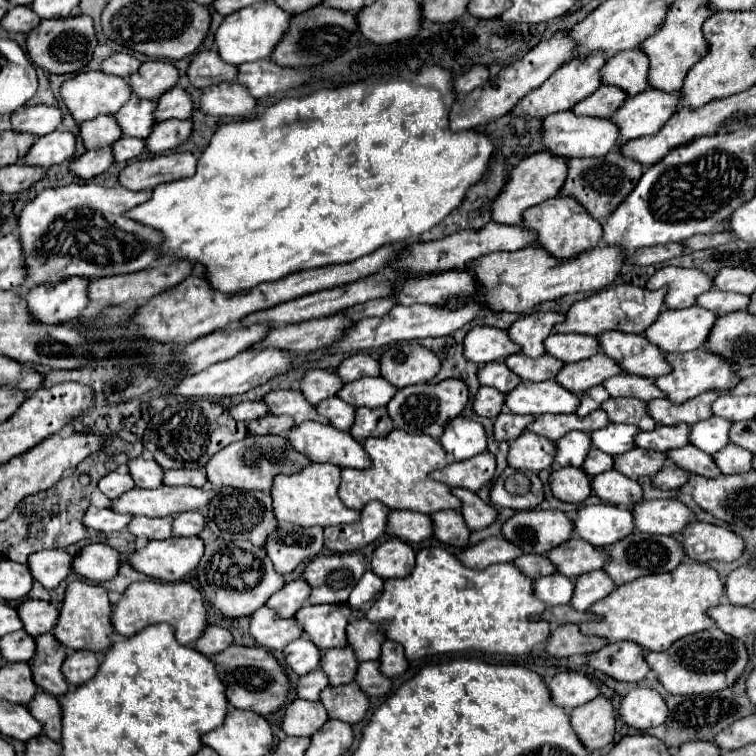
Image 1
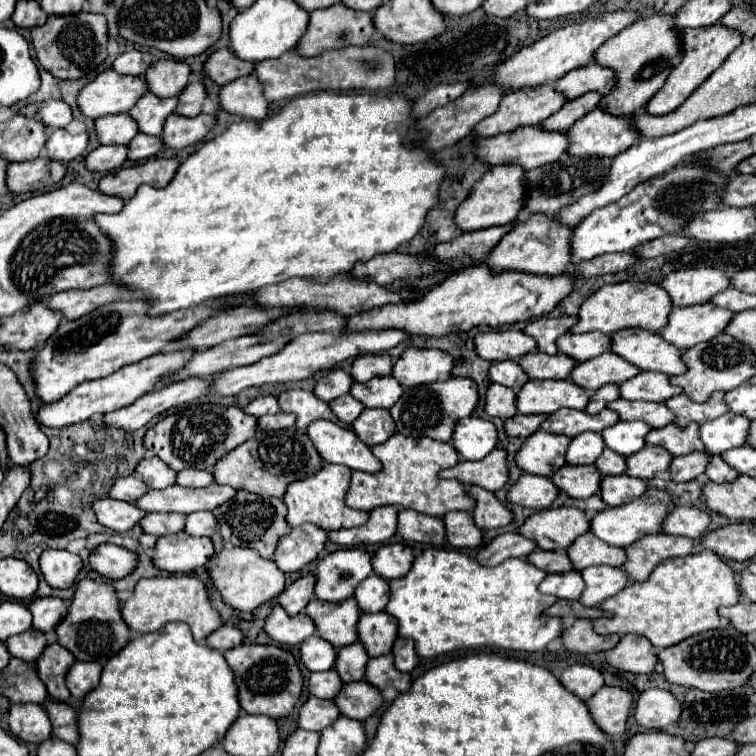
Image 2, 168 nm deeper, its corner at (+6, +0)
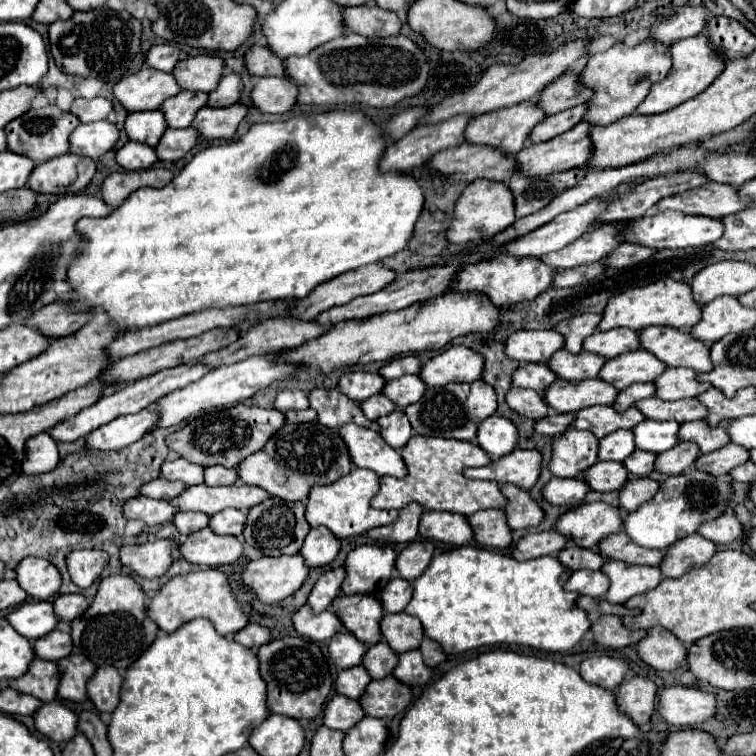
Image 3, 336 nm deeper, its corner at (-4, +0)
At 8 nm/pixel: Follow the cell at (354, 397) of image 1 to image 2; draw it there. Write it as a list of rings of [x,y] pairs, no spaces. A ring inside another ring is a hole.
[[[376,377],[372,381],[354,383],[350,387],[350,395],[362,401],[362,405],[370,409],[376,409],[376,407],[390,409],[400,399],[402,393],[404,389],[394,377]]]

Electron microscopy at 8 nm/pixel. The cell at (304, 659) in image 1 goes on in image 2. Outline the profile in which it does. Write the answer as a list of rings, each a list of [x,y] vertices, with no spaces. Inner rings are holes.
[[[312,635],[306,641],[302,641],[298,651],[300,651],[300,661],[308,671],[328,671],[334,667],[336,649],[318,635]]]

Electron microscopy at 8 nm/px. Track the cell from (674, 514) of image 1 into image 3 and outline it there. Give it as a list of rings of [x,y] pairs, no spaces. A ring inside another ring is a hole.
[[[726,513],[726,515],[720,515],[718,519],[714,521],[708,521],[700,527],[700,535],[714,541],[714,543],[732,543],[736,539],[742,537],[742,523],[736,519],[734,513]]]

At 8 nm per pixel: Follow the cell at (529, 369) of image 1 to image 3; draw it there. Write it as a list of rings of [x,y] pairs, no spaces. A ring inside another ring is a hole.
[[[560,349],[552,355],[548,365],[560,379],[568,381],[580,381],[580,379],[592,379],[598,377],[602,365],[606,363],[604,357],[592,355],[588,351],[582,353],[568,353],[566,349]]]

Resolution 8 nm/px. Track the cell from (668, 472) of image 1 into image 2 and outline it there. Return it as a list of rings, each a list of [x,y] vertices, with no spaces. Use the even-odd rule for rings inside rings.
[[[690,453],[684,457],[674,457],[670,463],[670,479],[676,483],[682,481],[692,481],[696,479],[700,473],[704,473],[708,463],[708,453]]]

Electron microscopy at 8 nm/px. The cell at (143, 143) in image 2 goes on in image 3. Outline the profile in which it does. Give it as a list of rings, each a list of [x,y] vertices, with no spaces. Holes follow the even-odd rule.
[[[194,127],[166,129],[160,143],[156,145],[156,153],[160,161],[178,161],[196,145],[196,139],[198,139],[198,131]]]

